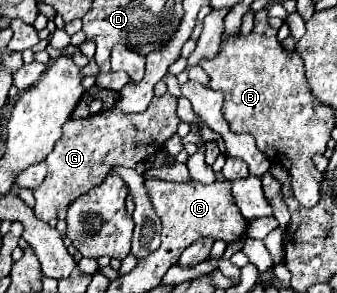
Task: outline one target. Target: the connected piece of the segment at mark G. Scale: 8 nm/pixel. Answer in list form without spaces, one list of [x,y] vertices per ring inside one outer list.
[[[165,92],[163,96],[155,96],[149,104],[149,108],[141,114],[123,114],[121,110],[107,110],[107,112],[99,112],[93,114],[89,118],[71,118],[65,126],[63,126],[63,136],[61,140],[55,144],[53,152],[45,158],[47,164],[47,178],[43,180],[43,184],[39,188],[33,190],[35,194],[35,216],[49,222],[51,218],[57,216],[57,212],[65,206],[69,206],[77,196],[89,192],[91,188],[99,186],[105,176],[109,174],[111,166],[127,166],[127,168],[135,168],[137,162],[143,162],[147,156],[157,154],[163,150],[163,144],[177,132],[177,124],[179,124],[179,116],[175,114],[177,108],[177,98],[171,96],[169,92]]]

